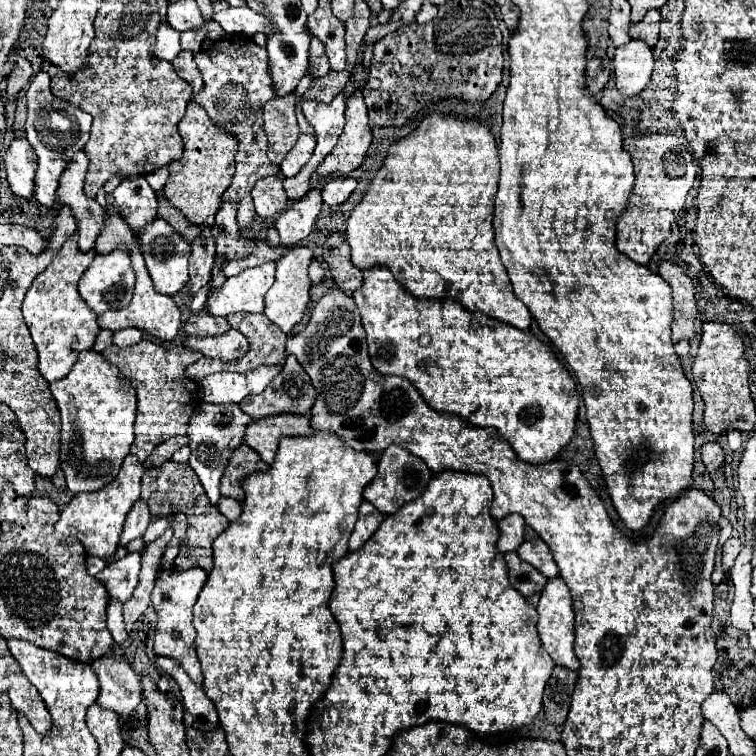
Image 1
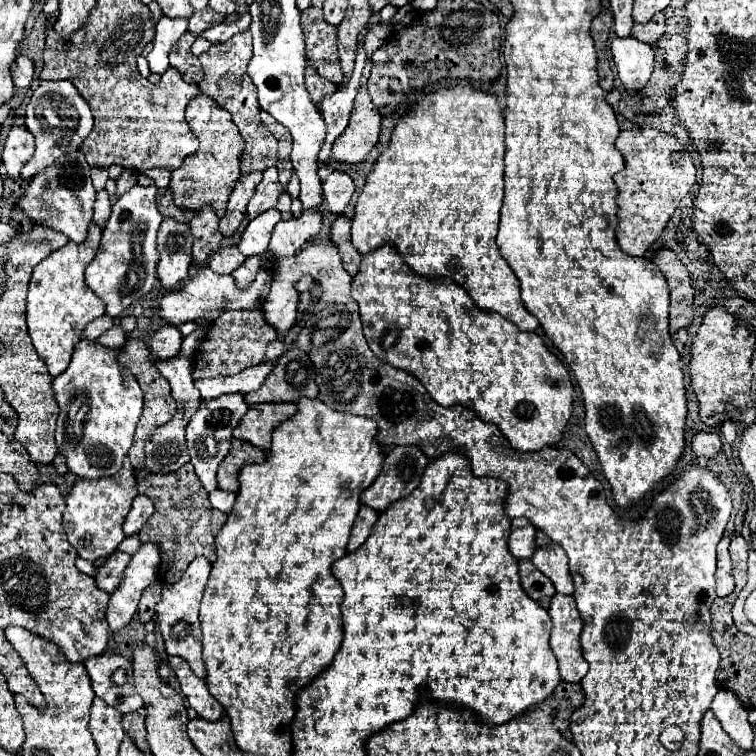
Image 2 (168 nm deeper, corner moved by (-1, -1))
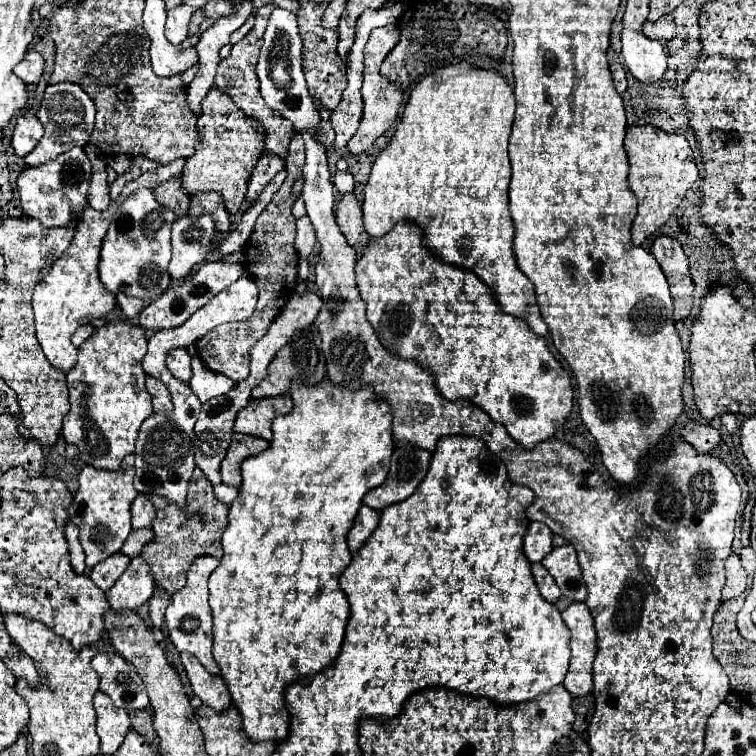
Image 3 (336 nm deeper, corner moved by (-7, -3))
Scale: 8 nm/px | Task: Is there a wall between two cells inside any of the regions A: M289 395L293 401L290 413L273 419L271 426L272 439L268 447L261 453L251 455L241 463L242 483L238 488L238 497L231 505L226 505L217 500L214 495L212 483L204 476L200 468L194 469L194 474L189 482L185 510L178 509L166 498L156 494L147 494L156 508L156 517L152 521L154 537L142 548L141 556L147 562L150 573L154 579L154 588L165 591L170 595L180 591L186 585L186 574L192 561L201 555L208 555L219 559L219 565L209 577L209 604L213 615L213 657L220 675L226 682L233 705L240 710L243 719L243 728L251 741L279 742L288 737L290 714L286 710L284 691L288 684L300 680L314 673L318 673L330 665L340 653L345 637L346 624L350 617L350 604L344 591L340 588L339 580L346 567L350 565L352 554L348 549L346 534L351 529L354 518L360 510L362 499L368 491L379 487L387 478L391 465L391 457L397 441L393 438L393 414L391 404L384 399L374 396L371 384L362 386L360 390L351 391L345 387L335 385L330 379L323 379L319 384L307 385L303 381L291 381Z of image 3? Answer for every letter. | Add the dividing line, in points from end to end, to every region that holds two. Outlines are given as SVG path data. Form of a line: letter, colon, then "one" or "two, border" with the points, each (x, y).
A: two, border (229, 506), (227, 508), (227, 522), (220, 537), (222, 555), (219, 560)

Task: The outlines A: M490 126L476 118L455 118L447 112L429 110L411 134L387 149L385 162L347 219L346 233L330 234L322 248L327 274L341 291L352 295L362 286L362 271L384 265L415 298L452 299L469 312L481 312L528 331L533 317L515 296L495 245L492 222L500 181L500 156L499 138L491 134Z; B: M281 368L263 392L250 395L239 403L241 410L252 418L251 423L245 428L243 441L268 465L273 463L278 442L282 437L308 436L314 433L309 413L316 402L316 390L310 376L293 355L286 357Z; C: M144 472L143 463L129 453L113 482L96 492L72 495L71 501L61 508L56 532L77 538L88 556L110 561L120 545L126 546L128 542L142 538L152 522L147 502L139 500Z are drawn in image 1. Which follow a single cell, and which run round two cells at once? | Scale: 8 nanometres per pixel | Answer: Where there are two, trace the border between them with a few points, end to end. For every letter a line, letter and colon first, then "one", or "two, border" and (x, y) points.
A: two, border (345, 234), (346, 241), (350, 247), (350, 260), (361, 271)
B: two, border (308, 415), (284, 412), (252, 420)
C: two, border (138, 499), (126, 513), (119, 538), (120, 544)

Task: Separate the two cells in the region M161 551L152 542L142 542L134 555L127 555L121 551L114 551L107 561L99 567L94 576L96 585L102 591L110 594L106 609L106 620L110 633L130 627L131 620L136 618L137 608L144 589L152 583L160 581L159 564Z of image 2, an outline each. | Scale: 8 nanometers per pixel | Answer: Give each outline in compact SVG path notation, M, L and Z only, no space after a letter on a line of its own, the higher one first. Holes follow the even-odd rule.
M142 542L123 573L123 581L111 592L106 609L110 633L130 627L144 589L160 581L161 551L152 542Z
M118 550L114 551L102 567L99 567L96 576L94 576L94 580L99 589L109 594L115 591L119 583L123 581L123 573L126 572L130 561L130 555Z

